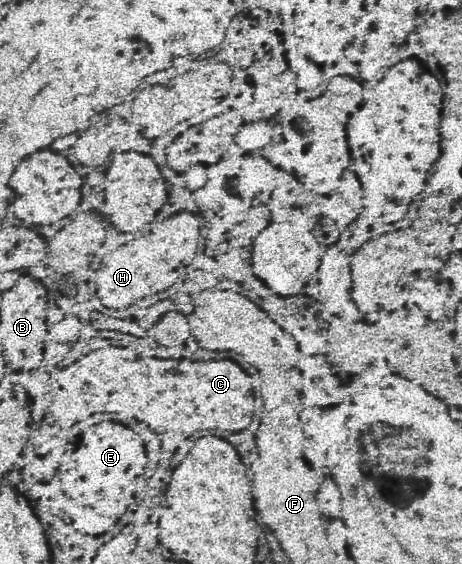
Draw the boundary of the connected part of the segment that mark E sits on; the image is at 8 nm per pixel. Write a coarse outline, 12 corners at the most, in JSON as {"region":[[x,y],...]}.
{"region":[[120,423],[68,445],[36,493],[78,533],[108,533],[146,467]]}

